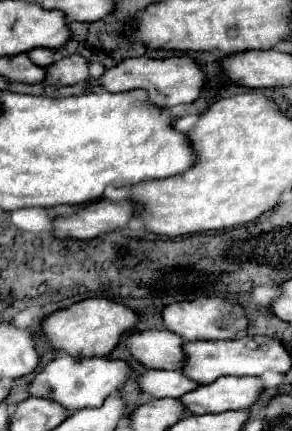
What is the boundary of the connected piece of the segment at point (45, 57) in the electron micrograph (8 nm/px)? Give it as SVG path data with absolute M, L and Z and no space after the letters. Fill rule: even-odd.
M34 48L34 50L28 52L28 58L34 64L38 64L40 68L46 68L48 64L54 62L54 50L50 50L50 48Z

